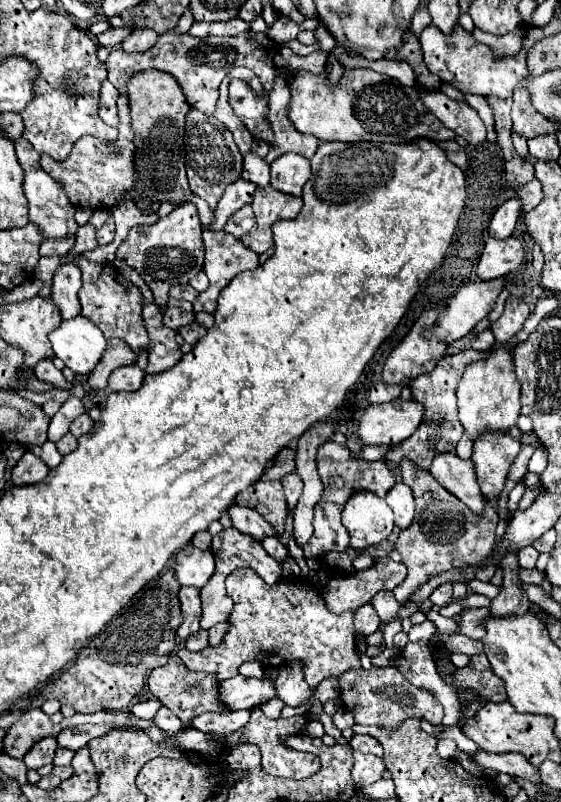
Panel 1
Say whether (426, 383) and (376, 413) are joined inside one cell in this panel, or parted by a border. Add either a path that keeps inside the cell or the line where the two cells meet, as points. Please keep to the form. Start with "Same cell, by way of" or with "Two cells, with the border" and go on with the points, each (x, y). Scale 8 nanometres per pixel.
Two cells, with the border (391, 447), (404, 442), (409, 436), (412, 436), (423, 421), (424, 406), (412, 399)

